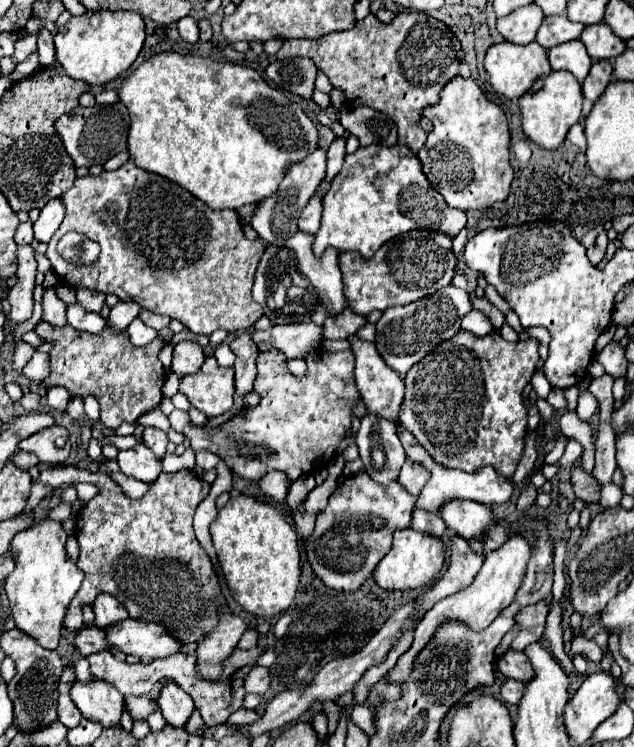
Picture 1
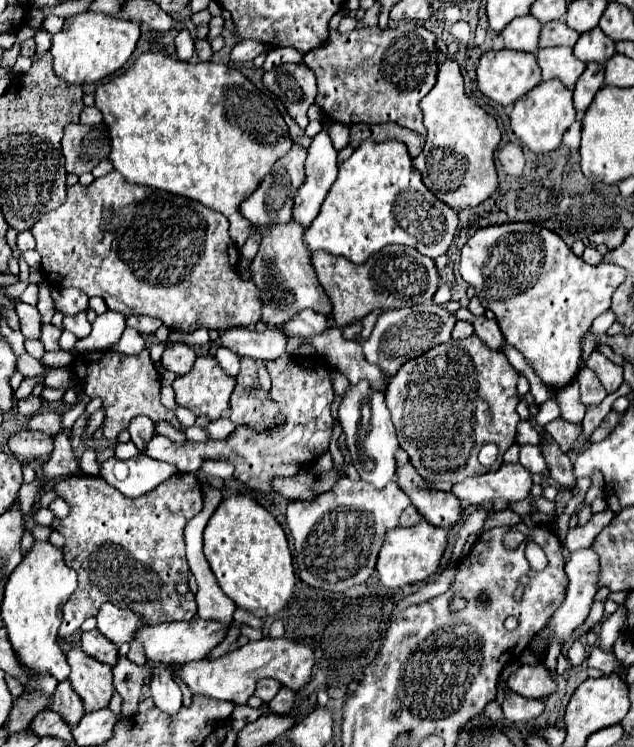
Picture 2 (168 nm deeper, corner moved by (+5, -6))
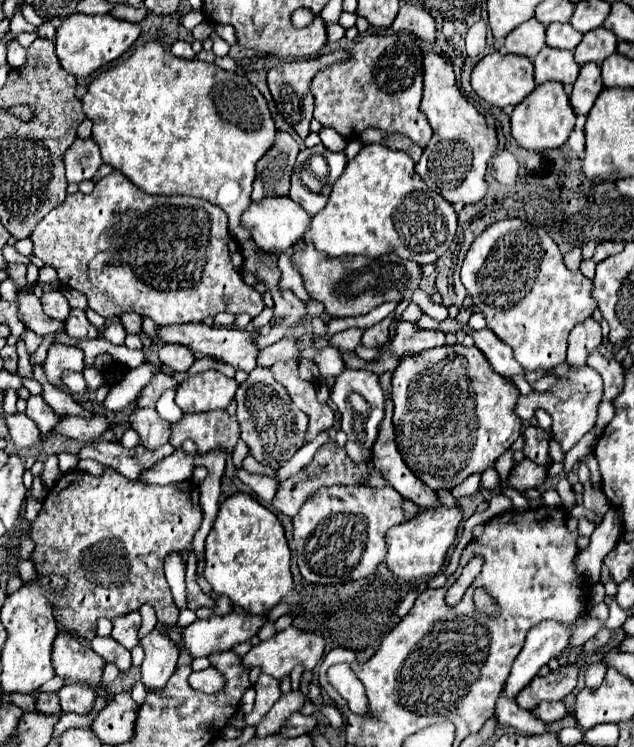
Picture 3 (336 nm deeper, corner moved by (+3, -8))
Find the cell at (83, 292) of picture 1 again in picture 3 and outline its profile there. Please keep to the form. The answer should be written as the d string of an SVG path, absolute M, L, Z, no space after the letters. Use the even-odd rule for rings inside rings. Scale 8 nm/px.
M51 290L51 292L43 292L41 296L41 304L43 304L43 312L55 320L65 320L69 314L69 302L67 298L59 292L59 290Z

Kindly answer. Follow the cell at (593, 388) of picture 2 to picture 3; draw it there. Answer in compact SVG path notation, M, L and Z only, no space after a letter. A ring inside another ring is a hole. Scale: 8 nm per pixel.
M571 366L569 374L559 378L559 382L553 384L549 390L545 390L545 392L531 390L527 396L521 394L517 404L515 404L515 414L521 420L531 420L535 410L539 410L539 408L549 412L549 416L553 418L553 436L561 444L563 452L567 454L595 426L597 406L601 402L601 396L603 396L601 376L589 366L583 366L583 368Z

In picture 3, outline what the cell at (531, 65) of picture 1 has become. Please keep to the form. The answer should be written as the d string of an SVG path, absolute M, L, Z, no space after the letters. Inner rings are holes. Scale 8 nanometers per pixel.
M487 54L483 56L477 66L473 68L473 76L471 76L471 84L473 90L487 100L489 104L497 106L497 108L505 108L505 106L515 106L517 102L525 100L525 96L529 96L529 92L533 92L535 82L533 82L533 64L529 58L525 56L515 56L515 54Z

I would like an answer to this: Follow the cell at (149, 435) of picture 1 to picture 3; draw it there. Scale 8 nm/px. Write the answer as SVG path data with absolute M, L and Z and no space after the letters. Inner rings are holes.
M133 408L129 414L131 428L139 432L145 448L159 448L169 442L171 422L163 420L155 408Z

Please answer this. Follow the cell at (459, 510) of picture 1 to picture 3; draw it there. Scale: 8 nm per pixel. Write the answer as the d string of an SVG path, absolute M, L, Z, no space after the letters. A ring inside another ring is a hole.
M391 398L385 400L385 420L381 420L381 432L377 434L377 440L373 444L373 470L381 472L383 478L407 500L415 502L421 510L437 506L437 494L431 488L425 488L413 472L405 466L401 460L401 454L395 444L395 432L393 432L393 402Z

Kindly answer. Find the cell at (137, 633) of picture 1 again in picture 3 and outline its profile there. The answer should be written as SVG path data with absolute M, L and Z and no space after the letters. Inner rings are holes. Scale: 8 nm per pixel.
M227 614L227 616L211 616L207 620L195 620L183 632L183 644L191 652L193 658L209 656L213 652L231 650L239 642L247 642L251 636L259 634L265 616L253 614Z

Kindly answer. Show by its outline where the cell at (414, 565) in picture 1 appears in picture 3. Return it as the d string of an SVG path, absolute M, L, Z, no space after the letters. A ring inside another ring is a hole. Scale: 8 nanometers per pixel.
M435 506L435 508L427 508L427 510L423 508L423 510L419 510L419 514L413 520L403 522L399 526L393 526L387 532L389 552L387 552L385 562L387 562L389 570L397 578L407 580L407 582L429 580L435 574L439 574L439 570L445 564L447 550L455 540L455 534L457 534L461 518L463 518L463 510L459 506L453 506L453 508Z

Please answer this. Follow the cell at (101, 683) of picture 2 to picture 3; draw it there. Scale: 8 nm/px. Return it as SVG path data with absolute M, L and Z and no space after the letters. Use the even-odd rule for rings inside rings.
M65 630L55 636L51 660L55 674L65 676L69 682L89 682L93 688L101 682L105 666L101 656Z

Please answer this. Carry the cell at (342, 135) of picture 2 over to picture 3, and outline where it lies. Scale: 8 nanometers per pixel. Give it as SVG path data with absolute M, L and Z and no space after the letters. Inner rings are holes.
M321 128L319 136L321 136L321 144L323 144L325 148L329 148L329 150L341 152L341 150L345 150L345 146L347 146L347 138L343 138L341 134L337 134L333 128Z

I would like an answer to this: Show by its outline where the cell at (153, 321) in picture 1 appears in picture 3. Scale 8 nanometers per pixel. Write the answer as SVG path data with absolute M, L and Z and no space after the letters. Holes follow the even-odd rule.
M129 312L129 314L121 314L119 318L121 318L123 328L125 328L129 334L141 334L141 316L139 316L139 314Z

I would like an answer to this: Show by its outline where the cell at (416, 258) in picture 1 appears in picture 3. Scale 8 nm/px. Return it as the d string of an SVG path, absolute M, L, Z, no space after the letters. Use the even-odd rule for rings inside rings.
M299 240L293 246L291 254L293 266L299 270L309 298L321 302L325 312L333 318L363 316L383 302L403 302L411 298L411 292L419 288L421 268L417 262L401 260L397 254L385 254L379 258L367 256L343 256L329 258L323 252L317 252L313 244Z

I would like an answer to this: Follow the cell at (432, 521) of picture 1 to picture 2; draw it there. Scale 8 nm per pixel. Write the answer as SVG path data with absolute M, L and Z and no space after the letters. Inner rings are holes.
M409 506L401 514L401 526L415 526L421 522L421 514L417 514L415 506Z

